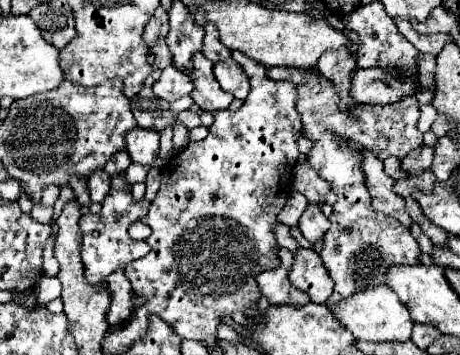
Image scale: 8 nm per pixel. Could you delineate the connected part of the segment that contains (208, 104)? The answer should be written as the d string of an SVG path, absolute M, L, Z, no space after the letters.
M201 53L193 57L193 83L195 89L191 93L191 99L207 113L215 113L219 109L227 109L233 101L231 93L225 93L215 75L213 75L213 63L209 63Z

